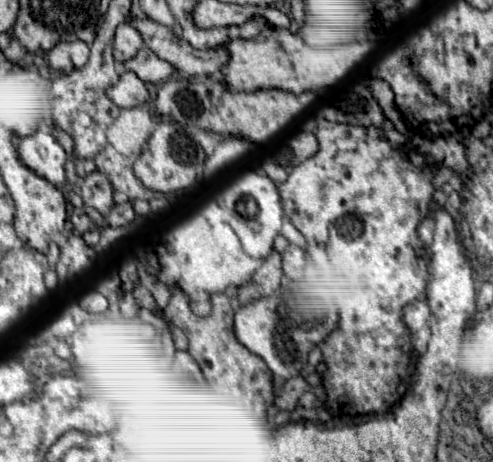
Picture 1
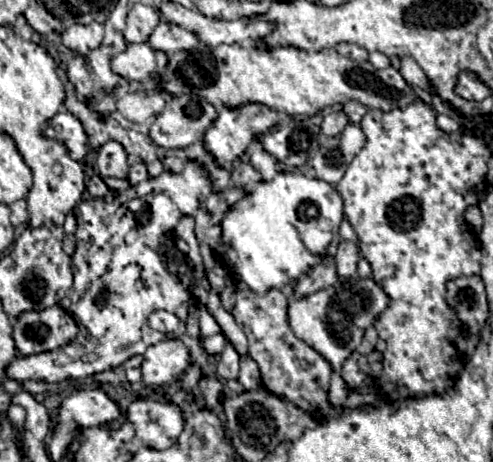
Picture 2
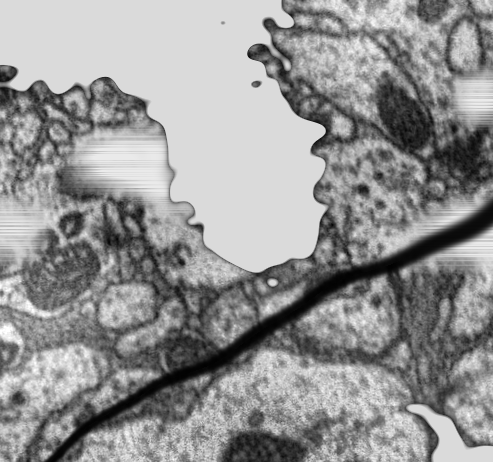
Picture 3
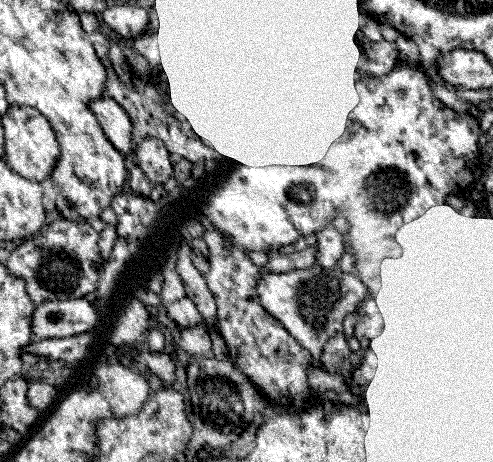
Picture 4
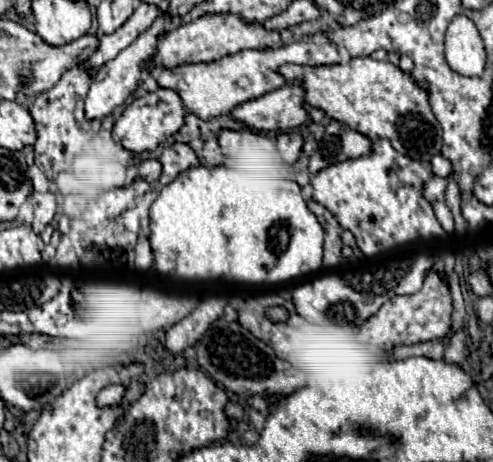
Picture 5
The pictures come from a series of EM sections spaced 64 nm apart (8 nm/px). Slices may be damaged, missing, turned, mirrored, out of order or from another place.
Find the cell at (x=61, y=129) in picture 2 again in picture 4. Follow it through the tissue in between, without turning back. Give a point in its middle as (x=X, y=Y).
(x=114, y=120)

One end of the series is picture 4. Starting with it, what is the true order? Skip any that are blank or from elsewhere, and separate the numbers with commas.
4, 2, 1, 3, 5

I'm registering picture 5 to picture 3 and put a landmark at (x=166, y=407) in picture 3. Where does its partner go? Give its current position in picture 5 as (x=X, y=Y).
(x=238, y=435)

